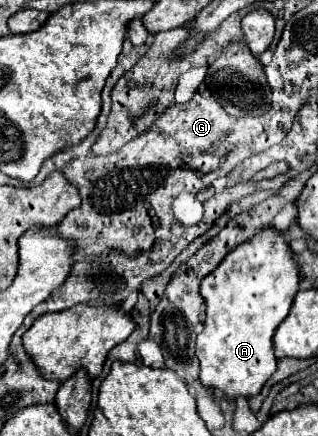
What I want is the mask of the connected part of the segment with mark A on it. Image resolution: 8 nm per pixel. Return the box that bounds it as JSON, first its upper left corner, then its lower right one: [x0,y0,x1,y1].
[197,227,301,399]

